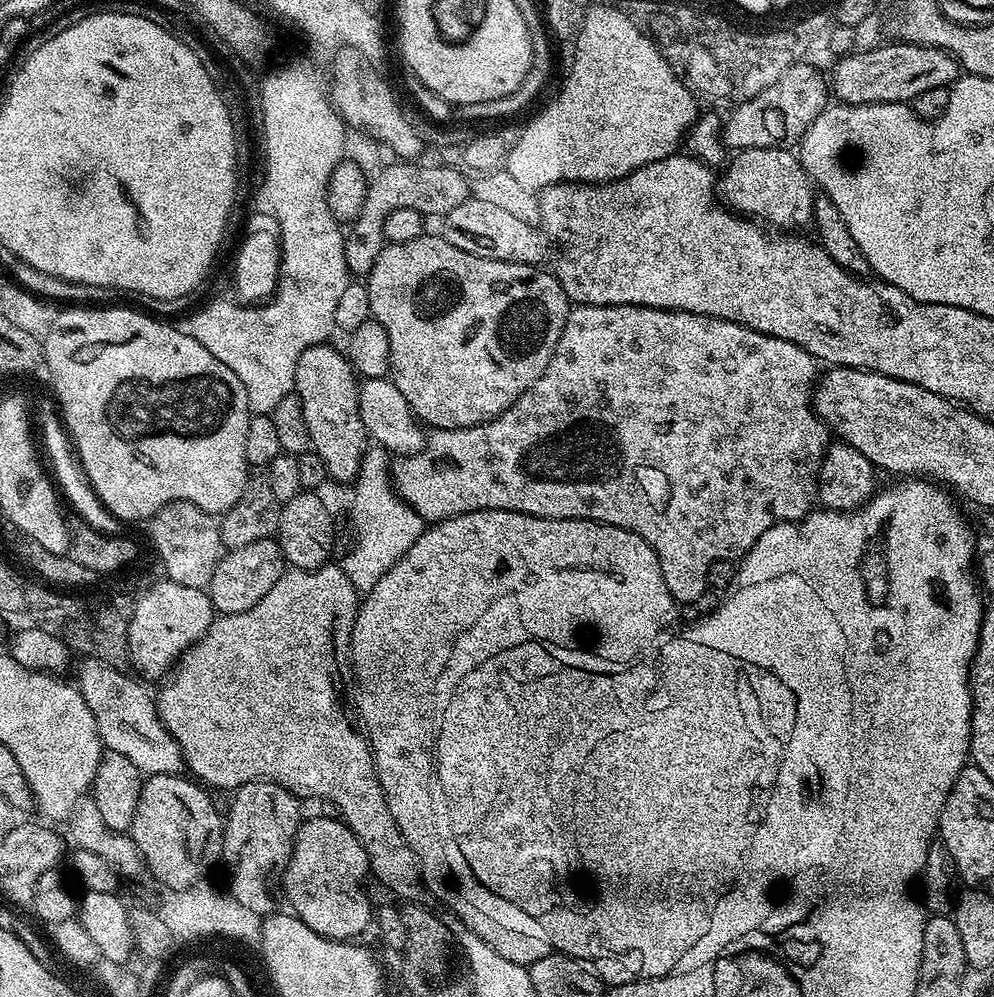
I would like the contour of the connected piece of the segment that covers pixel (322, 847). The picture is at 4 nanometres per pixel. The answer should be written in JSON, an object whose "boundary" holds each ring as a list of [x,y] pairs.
{"boundary":[[[318,818],[305,820],[296,833],[296,844],[292,847],[292,857],[288,863],[288,871],[282,877],[282,888],[288,891],[291,911],[300,917],[306,926],[310,926],[319,936],[327,936],[334,940],[347,941],[364,932],[374,920],[374,908],[368,905],[368,896],[364,893],[364,875],[369,875],[368,859],[364,847],[358,838],[348,829],[343,820]]]}

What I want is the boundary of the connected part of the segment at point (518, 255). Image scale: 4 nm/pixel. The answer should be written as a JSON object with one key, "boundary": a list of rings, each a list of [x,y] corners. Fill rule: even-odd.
{"boundary":[[[470,198],[462,202],[462,206],[454,206],[442,218],[442,235],[450,246],[458,246],[458,250],[466,250],[466,254],[474,254],[491,260],[512,260],[515,264],[539,265],[544,256],[546,237],[539,227],[530,225],[527,219],[515,217],[507,210]]]}

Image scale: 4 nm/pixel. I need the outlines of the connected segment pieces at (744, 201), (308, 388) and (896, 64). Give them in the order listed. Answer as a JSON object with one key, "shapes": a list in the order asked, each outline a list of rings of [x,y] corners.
{"shapes":[[[[746,148],[733,156],[736,157],[724,176],[722,172],[722,200],[731,211],[755,218],[776,230],[804,230],[800,228],[813,223],[814,184],[795,151]]],[[[331,343],[315,344],[296,363],[294,395],[302,402],[306,414],[306,430],[310,430],[311,451],[326,462],[328,477],[333,483],[353,483],[360,473],[360,464],[370,447],[370,437],[360,417],[358,380],[343,351],[331,348]]],[[[887,42],[888,44],[884,44],[881,48],[872,48],[869,52],[860,52],[861,50],[853,51],[849,55],[841,55],[839,59],[835,62],[836,69],[833,72],[830,72],[830,88],[834,93],[835,99],[842,104],[903,104],[905,102],[911,102],[918,94],[924,93],[926,90],[935,90],[938,86],[942,86],[943,88],[948,88],[949,86],[956,83],[957,80],[960,79],[962,75],[962,69],[960,67],[959,62],[956,61],[952,57],[952,55],[946,50],[942,50],[941,48],[931,48],[930,46],[926,46],[925,44],[902,44],[899,42]]]]}

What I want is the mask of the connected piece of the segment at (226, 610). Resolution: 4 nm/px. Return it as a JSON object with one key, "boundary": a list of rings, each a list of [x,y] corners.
{"boundary":[[[276,538],[250,542],[241,548],[225,551],[219,557],[212,577],[207,582],[206,591],[213,609],[219,615],[242,614],[242,610],[250,610],[250,606],[262,602],[262,598],[270,594],[274,582],[278,582],[285,571],[286,563]]]}

